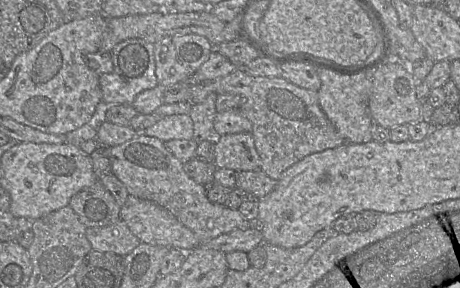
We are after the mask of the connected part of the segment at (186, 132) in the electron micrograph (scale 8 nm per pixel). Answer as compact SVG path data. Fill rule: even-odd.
M189 114L165 116L139 133L157 138L164 143L170 140L190 140L193 138L193 121Z

